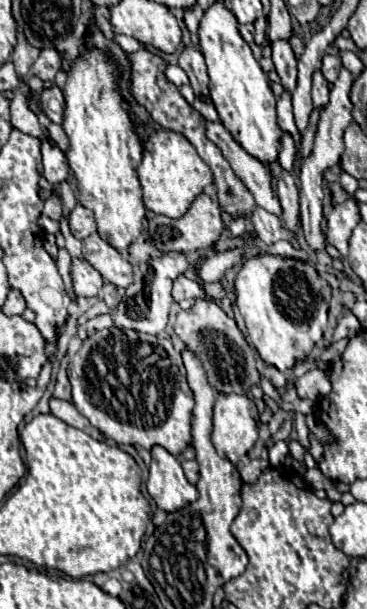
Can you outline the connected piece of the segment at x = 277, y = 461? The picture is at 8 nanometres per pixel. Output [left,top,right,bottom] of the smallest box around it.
[270,441,288,467]

